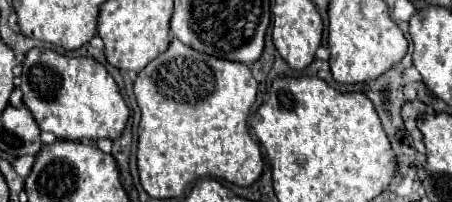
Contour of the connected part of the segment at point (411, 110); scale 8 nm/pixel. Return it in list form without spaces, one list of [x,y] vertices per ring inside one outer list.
[[[414,100],[414,102],[408,102],[408,104],[404,106],[404,110],[402,110],[404,126],[406,126],[406,130],[412,134],[414,140],[422,140],[422,134],[420,134],[418,126],[416,126],[416,120],[418,120],[424,112],[426,112],[426,104],[416,102],[416,100]]]

